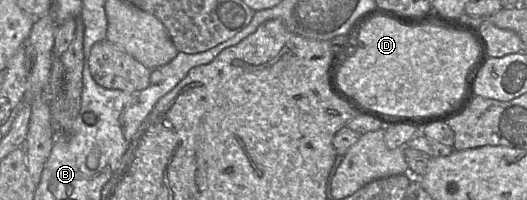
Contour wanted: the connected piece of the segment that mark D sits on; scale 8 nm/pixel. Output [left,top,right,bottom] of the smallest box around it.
[334,16,481,117]

